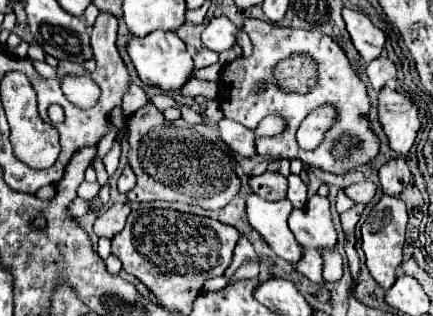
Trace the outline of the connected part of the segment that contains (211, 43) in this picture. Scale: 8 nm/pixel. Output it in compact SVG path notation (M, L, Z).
M216 16L206 26L206 30L202 34L202 42L208 50L224 52L224 50L230 50L234 46L236 34L238 34L238 26L230 18Z

